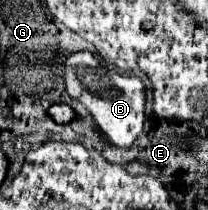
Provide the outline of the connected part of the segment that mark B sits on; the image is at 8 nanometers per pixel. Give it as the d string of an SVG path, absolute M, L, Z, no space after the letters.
M77 51L63 59L63 79L69 97L83 103L91 113L93 121L107 135L107 139L117 147L131 147L137 135L143 131L145 121L145 85L137 77L123 77L105 67L103 61L93 57L89 51Z

